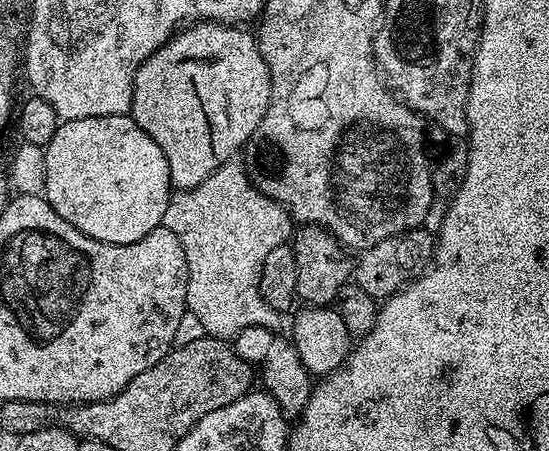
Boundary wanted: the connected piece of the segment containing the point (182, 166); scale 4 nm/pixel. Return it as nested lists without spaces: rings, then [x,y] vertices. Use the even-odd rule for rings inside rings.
[[[217,22],[191,23],[189,26],[175,32],[167,44],[160,46],[160,50],[153,52],[136,70],[129,115],[134,117],[135,122],[140,126],[140,130],[144,130],[144,134],[148,134],[148,138],[152,138],[152,142],[156,142],[156,146],[160,146],[160,150],[164,150],[164,158],[168,158],[170,182],[175,189],[185,190],[200,186],[200,182],[204,182],[204,178],[212,175],[217,168],[231,163],[237,157],[234,155],[249,142],[250,135],[253,137],[257,133],[260,122],[268,110],[270,71],[258,49],[255,33],[253,31],[245,32],[246,30],[242,26],[227,26]]]

